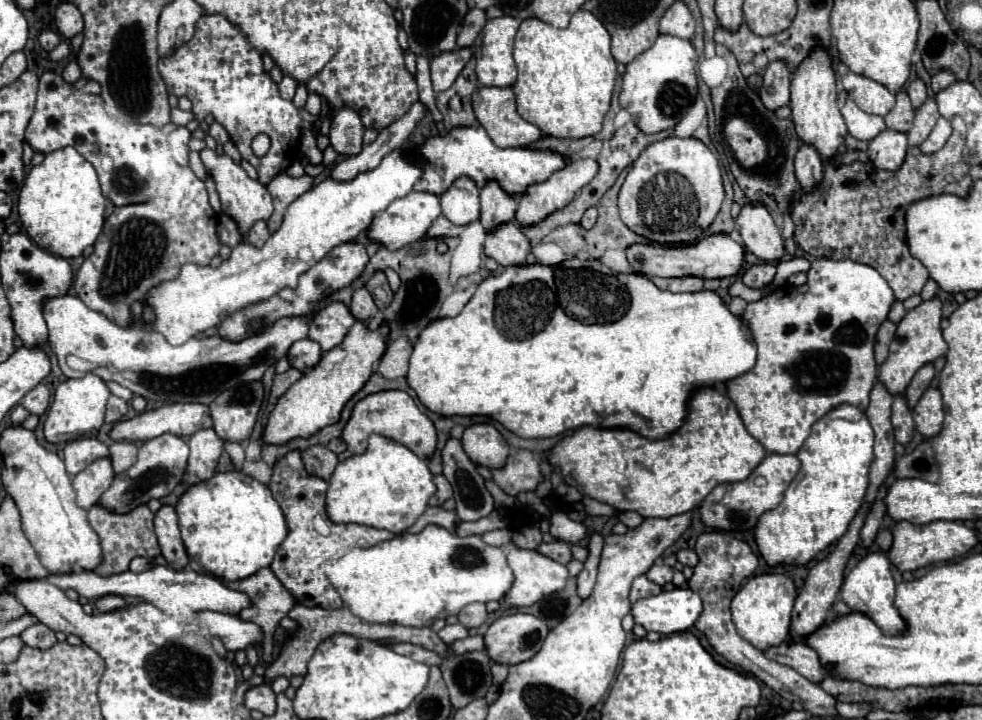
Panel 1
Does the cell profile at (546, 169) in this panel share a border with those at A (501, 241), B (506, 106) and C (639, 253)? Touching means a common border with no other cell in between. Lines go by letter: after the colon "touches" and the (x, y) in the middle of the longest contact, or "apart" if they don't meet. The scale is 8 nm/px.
A: apart
B: touches (497, 145)
C: apart

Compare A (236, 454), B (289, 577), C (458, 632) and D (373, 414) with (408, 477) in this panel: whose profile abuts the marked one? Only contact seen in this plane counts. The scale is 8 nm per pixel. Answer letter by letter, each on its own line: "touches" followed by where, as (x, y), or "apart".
A: apart
B: touches (351, 523)
C: apart
D: touches (393, 441)

